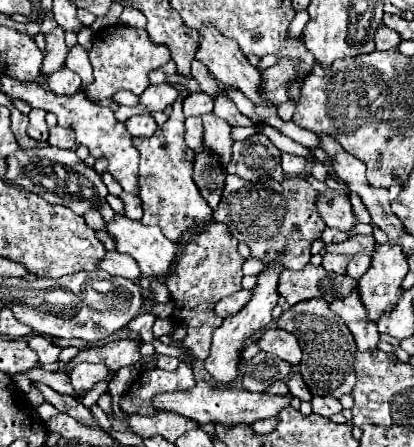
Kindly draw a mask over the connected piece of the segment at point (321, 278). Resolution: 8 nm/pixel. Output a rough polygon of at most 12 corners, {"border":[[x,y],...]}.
{"border":[[306,264],[284,270],[278,292],[290,306],[334,302],[358,288],[346,274]]}

